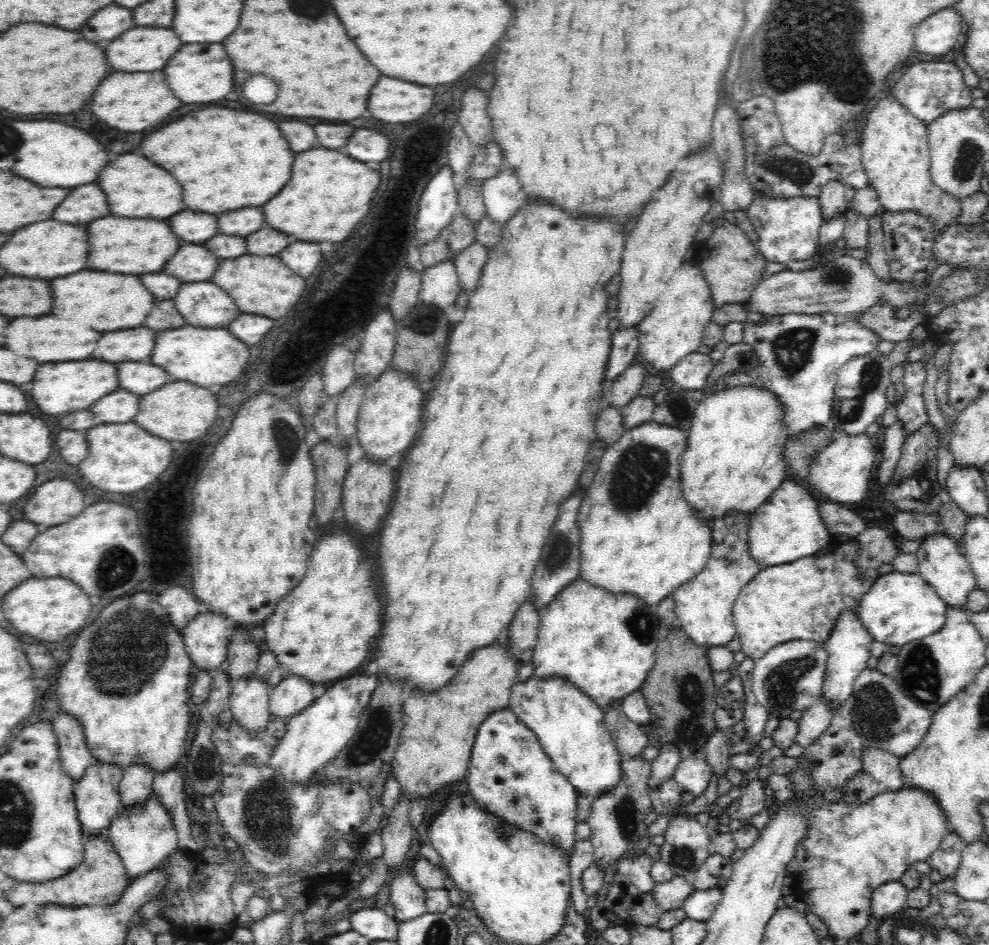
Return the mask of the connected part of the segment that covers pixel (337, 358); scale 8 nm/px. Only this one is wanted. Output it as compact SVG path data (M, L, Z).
M344 344L332 348L322 370L325 397L338 396L355 379L355 360L356 352L346 348Z

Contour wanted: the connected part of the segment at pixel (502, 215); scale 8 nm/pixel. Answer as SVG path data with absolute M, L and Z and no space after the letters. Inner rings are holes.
M506 164L493 177L483 180L482 194L486 213L502 226L526 196L520 188L516 171Z

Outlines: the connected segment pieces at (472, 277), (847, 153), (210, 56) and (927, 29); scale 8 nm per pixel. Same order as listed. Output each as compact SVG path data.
M476 240L457 252L453 256L453 261L460 279L462 289L470 296L478 284L482 265L485 264L487 248L484 243Z
M852 141L852 146L842 148L840 156L832 156L832 160L838 160L836 164L832 164L832 168L836 170L844 186L858 190L869 183L864 163L862 163L861 148L857 141Z
M206 44L206 46L180 46L176 54L164 66L166 84L170 86L174 98L182 104L206 104L224 98L232 90L232 66L230 60L220 44Z
M955 8L941 9L939 12L936 12L936 14L928 16L913 33L915 41L913 50L917 50L922 54L936 54L936 56L950 52L959 42L958 36L962 34L962 21L963 17Z

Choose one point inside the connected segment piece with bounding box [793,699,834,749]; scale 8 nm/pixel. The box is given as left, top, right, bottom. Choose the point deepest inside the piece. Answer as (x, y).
(814, 720)

